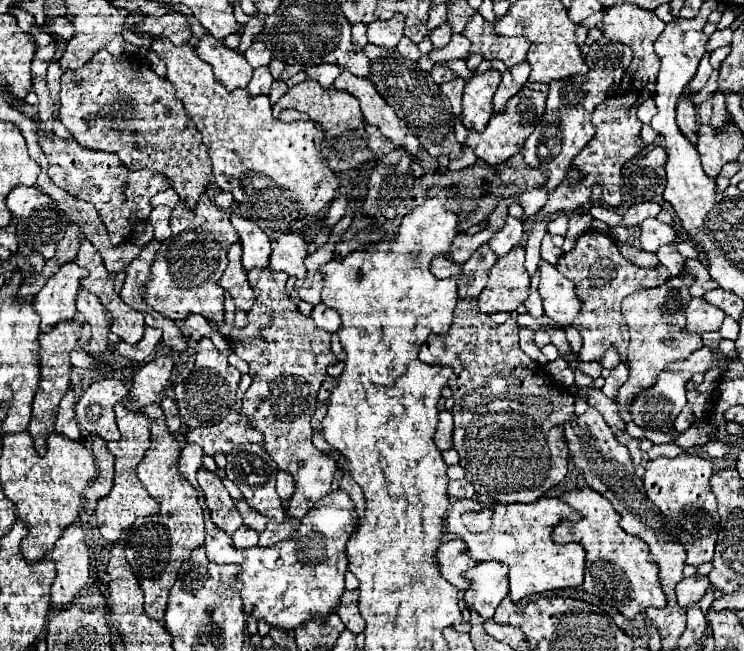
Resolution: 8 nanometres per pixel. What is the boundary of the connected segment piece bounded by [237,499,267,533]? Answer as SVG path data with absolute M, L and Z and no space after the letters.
M241 499L241 501L237 503L237 509L239 509L239 513L241 513L241 517L243 517L243 523L245 523L247 527L255 529L257 533L261 533L261 531L265 529L267 517L263 517L263 513L255 513L255 509L251 509L251 507L247 505L247 501Z

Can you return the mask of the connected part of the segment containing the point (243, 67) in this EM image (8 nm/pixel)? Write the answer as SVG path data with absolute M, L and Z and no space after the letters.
M207 35L197 43L195 51L203 61L213 65L215 77L227 89L237 89L237 87L245 89L249 85L253 71L247 59L237 49L229 49L223 43L219 43L215 37Z

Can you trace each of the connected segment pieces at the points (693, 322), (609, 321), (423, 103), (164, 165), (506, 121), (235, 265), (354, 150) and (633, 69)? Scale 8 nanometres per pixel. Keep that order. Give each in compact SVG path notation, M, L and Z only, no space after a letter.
M699 297L691 299L685 313L687 313L687 331L699 333L699 335L703 335L707 331L719 331L723 317L725 317L725 313L719 307L711 305Z
M593 229L583 233L569 253L561 255L557 271L575 283L577 293L583 301L581 315L573 321L573 327L583 339L583 347L579 351L581 361L599 361L609 347L617 347L617 351L625 359L629 329L621 315L621 301L639 289L659 287L669 279L667 269L663 269L661 265L657 269L643 269L627 261L609 235L603 235Z
M367 45L363 49L371 59L371 75L369 79L375 83L381 97L395 109L395 113L407 123L407 127L415 133L421 143L421 149L431 157L447 155L449 159L457 159L463 155L463 145L457 143L453 131L453 111L447 95L441 87L431 79L431 75L415 61L403 59L397 51L385 51L375 45Z
M101 49L81 69L63 73L59 101L59 119L71 131L79 145L95 151L115 153L129 169L147 167L153 173L165 175L167 179L171 179L171 187L179 193L179 197L187 201L187 207L195 207L201 193L209 189L213 181L211 159L207 147L201 141L201 133L193 125L195 121L187 115L183 103L177 99L171 81L153 73L145 63L137 59L133 61L125 55L116 57L107 49Z
M521 89L515 97L509 99L509 103L505 105L503 113L495 113L489 123L487 129L483 133L477 131L469 131L465 147L471 147L475 151L475 155L479 159L483 159L489 165L497 165L501 161L511 159L513 155L521 153L527 137L533 133L535 125L541 121L543 111L545 111L545 93L541 91L533 91L533 89Z
M239 243L231 245L229 265L227 265L227 269L223 271L223 275L217 283L227 293L231 293L231 297L233 297L233 301L239 309L251 309L255 299L253 299L253 291L251 291L249 281L247 281L247 273L241 267L241 245Z
M307 79L295 87L291 87L277 103L272 106L272 114L275 118L285 109L297 109L305 111L313 121L323 125L325 129L325 141L321 143L321 157L325 161L353 161L353 163L367 163L371 159L377 159L375 153L369 149L369 137L365 133L363 125L363 113L359 109L359 101L351 93L343 93L335 87L323 89L317 81Z
M623 3L623 5L613 5L613 7L607 9L607 13L603 17L603 25L605 25L603 33L607 37L615 37L617 41L621 41L623 45L629 45L633 49L633 61L631 61L629 69L625 71L623 81L621 81L619 89L613 93L613 97L609 97L607 101L597 105L593 115L591 115L591 121L593 121L595 129L597 129L595 137L573 159L573 167L583 173L581 183L577 185L577 189L569 189L565 183L561 187L557 187L549 195L545 207L541 209L541 215L539 215L537 223L535 223L535 227L547 227L543 223L543 219L551 211L571 213L571 211L583 207L589 201L591 185L595 185L595 183L603 185L603 195L601 195L599 205L601 203L607 203L611 207L621 205L623 203L623 199L621 199L621 165L625 165L629 159L633 159L641 151L641 145L639 145L641 121L637 119L635 111L643 101L647 101L655 93L659 57L657 57L657 53L653 49L653 43L659 37L659 33L665 29L665 23L653 11L643 11L637 5Z

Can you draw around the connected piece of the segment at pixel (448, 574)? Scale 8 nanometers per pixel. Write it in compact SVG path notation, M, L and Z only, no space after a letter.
M455 539L455 541L447 541L439 547L437 551L437 567L441 571L441 575L451 583L455 585L459 591L465 591L467 589L467 581L463 577L463 573L475 565L475 561L471 561L471 557L467 557L463 553L465 545L463 541Z

